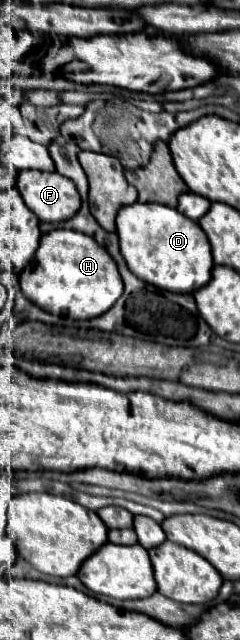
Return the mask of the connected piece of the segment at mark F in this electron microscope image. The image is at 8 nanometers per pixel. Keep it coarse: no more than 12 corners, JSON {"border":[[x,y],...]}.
{"border":[[23,170],[17,188],[43,222],[69,220],[81,206],[57,172]]}

